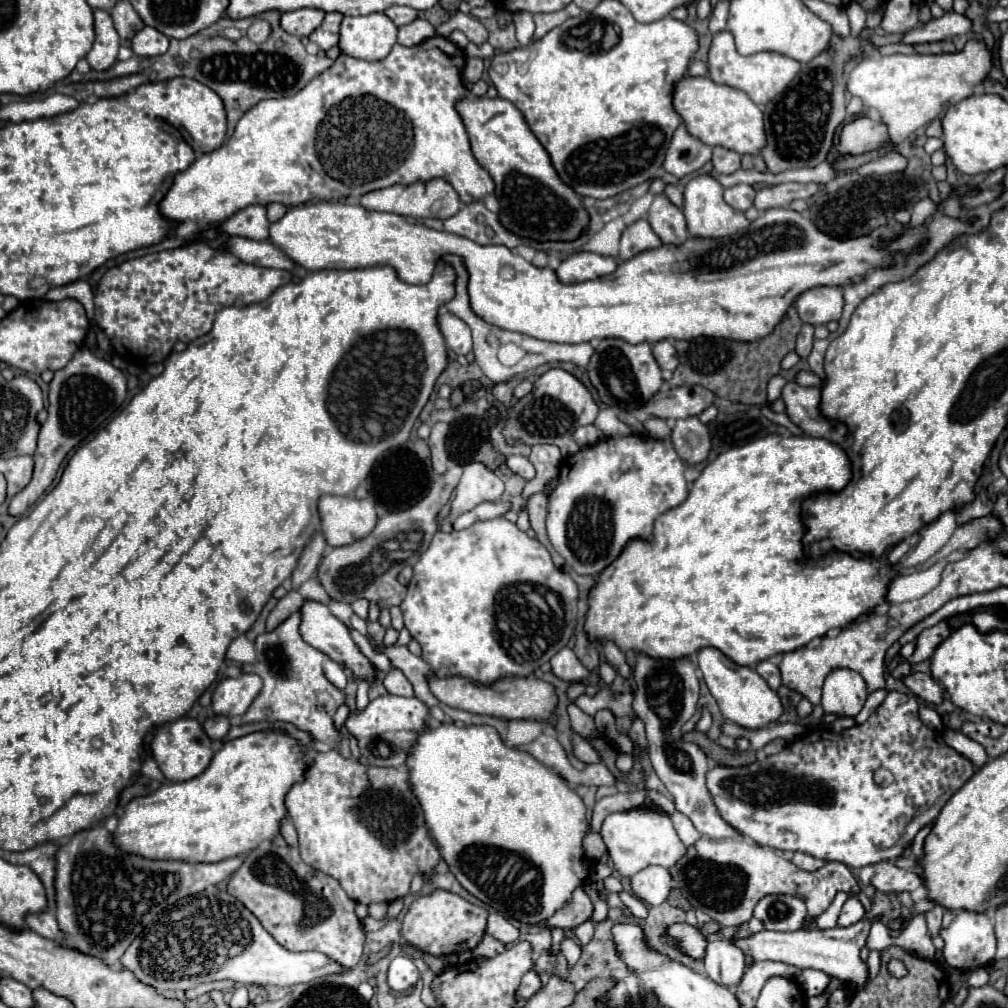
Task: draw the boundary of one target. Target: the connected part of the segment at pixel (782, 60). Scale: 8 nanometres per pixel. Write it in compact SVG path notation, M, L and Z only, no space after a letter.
M730 31L716 33L708 49L708 77L714 83L742 89L756 105L766 105L768 101L772 101L782 89L786 89L786 85L794 79L798 71L800 63L780 53L754 53L748 57L740 55L738 51L734 51L734 37Z

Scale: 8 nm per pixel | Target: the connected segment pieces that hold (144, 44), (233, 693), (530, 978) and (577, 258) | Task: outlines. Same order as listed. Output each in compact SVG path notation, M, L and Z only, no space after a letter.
M144 27L140 29L134 39L132 39L132 51L138 57L154 57L154 55L164 55L168 51L170 39L156 31L154 27Z
M242 673L234 679L222 679L212 693L212 709L216 715L224 715L230 719L236 715L244 715L260 689L262 679L254 673Z
M534 971L526 973L522 977L522 985L518 987L518 993L516 993L516 1005L524 1007L524 1003L528 1001L528 997L532 997L538 989L540 989L540 977Z
M582 251L564 259L562 265L556 269L556 275L562 283L580 283L580 281L610 275L614 273L616 267L618 267L616 257Z

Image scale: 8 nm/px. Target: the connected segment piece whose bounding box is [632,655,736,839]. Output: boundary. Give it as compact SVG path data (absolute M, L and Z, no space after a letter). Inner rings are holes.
M638 655L636 669L634 669L634 701L632 709L638 719L646 725L646 739L648 739L648 757L656 775L662 779L666 789L672 793L676 811L684 813L692 825L710 839L726 839L736 831L724 823L718 815L712 797L706 789L706 771L708 771L708 757L698 749L694 743L682 741L682 727L694 715L698 705L698 677L694 673L696 665L692 659L652 659L646 655Z

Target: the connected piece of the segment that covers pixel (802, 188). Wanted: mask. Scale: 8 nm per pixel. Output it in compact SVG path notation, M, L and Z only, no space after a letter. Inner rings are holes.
M780 183L780 185L768 185L756 191L754 207L758 211L766 211L772 207L788 207L794 199L810 199L814 193L824 189L824 185L818 183Z

